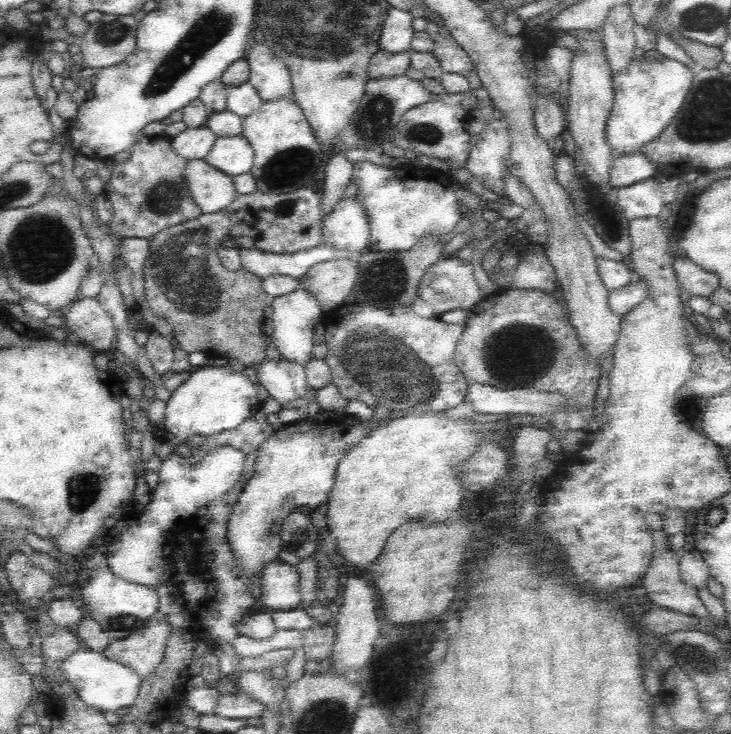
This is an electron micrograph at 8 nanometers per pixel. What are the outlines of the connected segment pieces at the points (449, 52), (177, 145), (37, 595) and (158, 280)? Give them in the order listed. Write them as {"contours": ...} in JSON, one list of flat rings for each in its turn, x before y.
{"contours":[[[429,22,425,31,434,41,432,54,438,59,443,71,461,74,468,79,470,88,482,87,476,65,469,54,452,38,444,23]],[[206,126,187,127,183,132,171,136,172,149,188,160,204,159,216,138]],[[17,550,7,558,3,568,6,569,6,576,17,599,31,613,45,606,42,598,55,586,56,580,52,574,37,568,24,553]],[[222,212,200,214,183,223,165,228,149,240,148,256,144,260,145,296,149,308,157,317,164,318,172,327,177,344,188,355,193,352,210,352,222,358,236,358,255,370,267,359,268,336,262,331,265,323,264,308,270,307,274,298,262,289,260,277,243,268,230,271,222,265,215,253,228,237,230,219]]]}

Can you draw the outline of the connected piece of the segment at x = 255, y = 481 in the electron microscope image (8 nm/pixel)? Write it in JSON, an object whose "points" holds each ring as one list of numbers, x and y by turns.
{"points":[[346,410,342,414,330,411,322,417,308,416,295,424,283,425,258,446,253,475,232,505,231,516,227,522,227,541,242,571,252,577,260,576,268,562,278,559,278,554,282,551,280,530,283,520,291,512,311,511,327,500,330,488,335,482,340,458,370,432,365,422,348,414]]}

